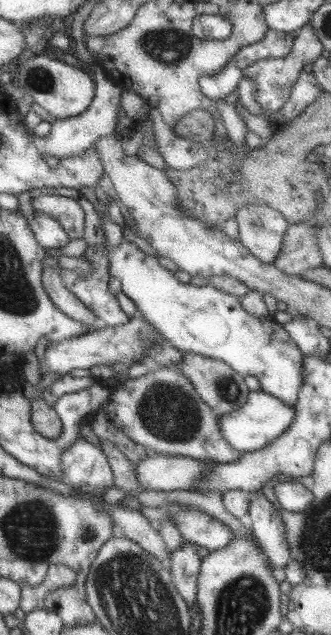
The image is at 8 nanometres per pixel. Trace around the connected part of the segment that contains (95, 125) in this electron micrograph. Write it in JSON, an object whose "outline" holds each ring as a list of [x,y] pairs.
{"outline":[[[94,57],[91,58],[87,69],[91,76],[95,78],[94,84],[94,98],[85,112],[74,116],[71,119],[59,119],[51,124],[51,131],[46,137],[39,137],[34,135],[34,143],[40,149],[40,154],[54,155],[61,159],[67,156],[84,156],[84,152],[94,146],[94,142],[103,135],[115,134],[114,124],[117,113],[121,112],[119,101],[119,88],[115,86],[105,72],[98,66]]]}

